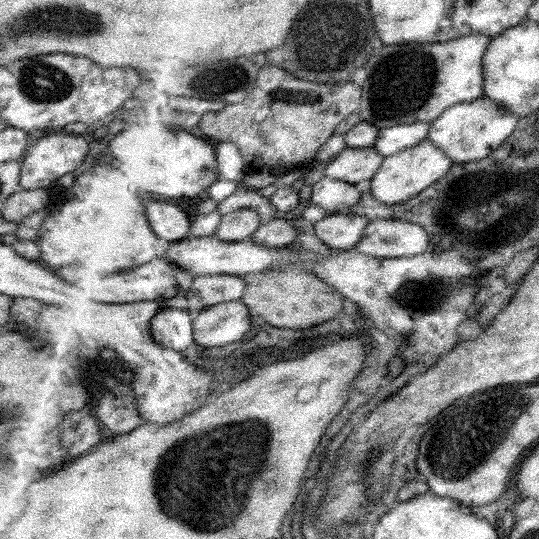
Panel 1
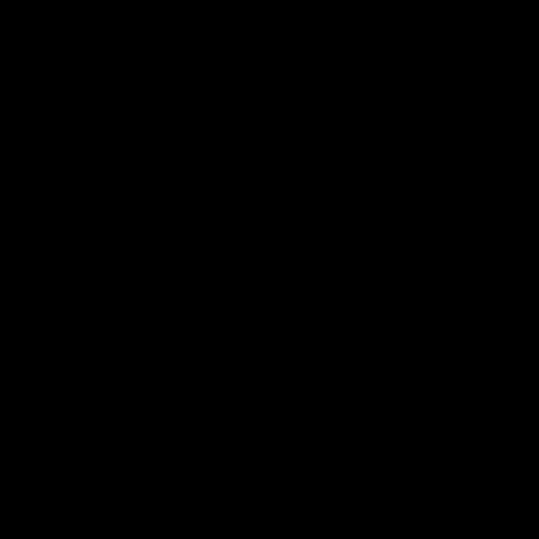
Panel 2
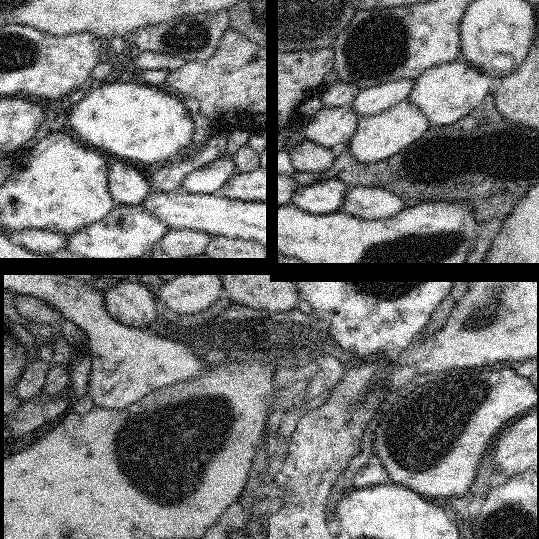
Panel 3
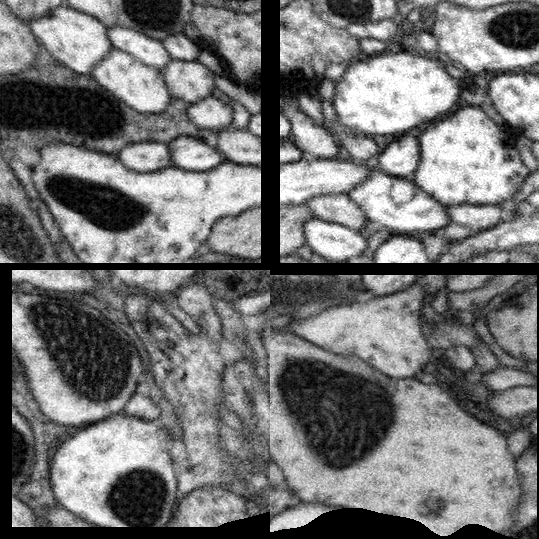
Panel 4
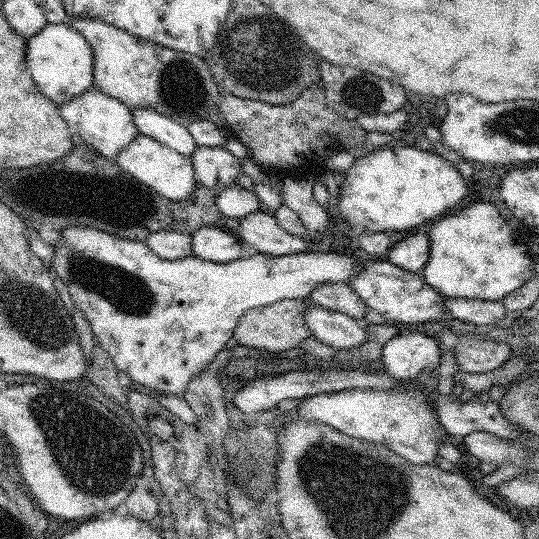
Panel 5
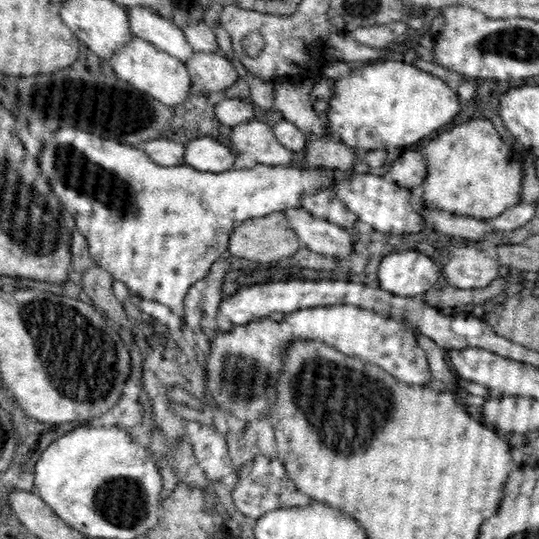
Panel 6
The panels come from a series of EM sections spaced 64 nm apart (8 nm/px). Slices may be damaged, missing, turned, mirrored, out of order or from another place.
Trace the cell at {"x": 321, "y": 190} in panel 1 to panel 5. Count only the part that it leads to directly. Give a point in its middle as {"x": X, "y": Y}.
{"x": 234, "y": 202}

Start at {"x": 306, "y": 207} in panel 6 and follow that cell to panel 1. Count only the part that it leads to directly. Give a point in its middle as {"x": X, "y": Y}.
{"x": 207, "y": 291}

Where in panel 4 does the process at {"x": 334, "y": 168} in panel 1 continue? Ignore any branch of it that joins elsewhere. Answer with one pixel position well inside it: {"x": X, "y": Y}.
{"x": 188, "y": 81}

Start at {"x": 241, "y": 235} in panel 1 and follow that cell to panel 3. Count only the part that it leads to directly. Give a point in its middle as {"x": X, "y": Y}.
{"x": 210, "y": 179}

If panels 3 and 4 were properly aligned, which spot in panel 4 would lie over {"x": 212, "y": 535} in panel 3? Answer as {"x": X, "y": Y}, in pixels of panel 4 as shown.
{"x": 294, "y": 497}

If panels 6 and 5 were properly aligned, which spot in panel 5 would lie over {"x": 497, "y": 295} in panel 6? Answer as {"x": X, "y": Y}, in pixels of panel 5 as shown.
{"x": 503, "y": 377}

